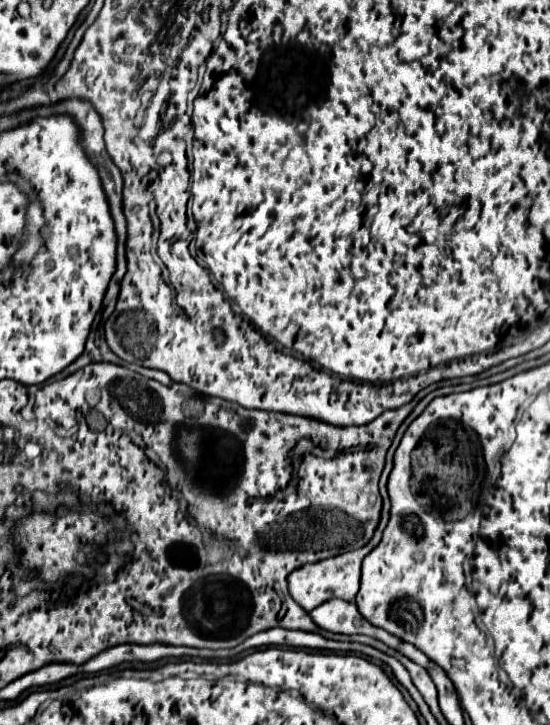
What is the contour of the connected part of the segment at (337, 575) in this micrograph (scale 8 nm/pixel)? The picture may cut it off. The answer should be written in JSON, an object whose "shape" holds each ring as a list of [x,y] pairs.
{"shape":[[[371,544],[353,550],[353,552],[345,552],[341,556],[333,556],[309,566],[303,566],[295,572],[291,572],[289,578],[289,592],[295,598],[295,602],[299,602],[307,612],[311,612],[313,608],[317,608],[319,604],[331,600],[331,598],[341,598],[341,600],[353,600],[355,594],[359,592],[359,578],[361,578],[361,562],[363,558],[373,550]]]}

